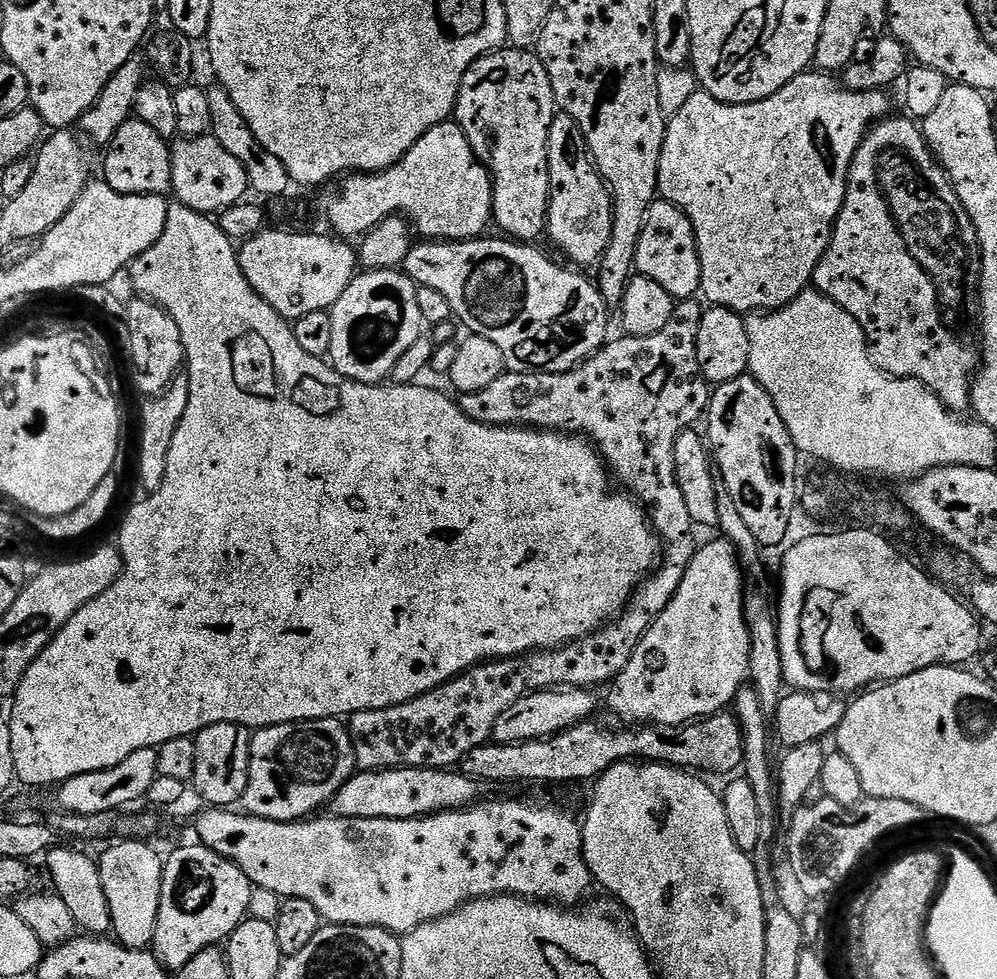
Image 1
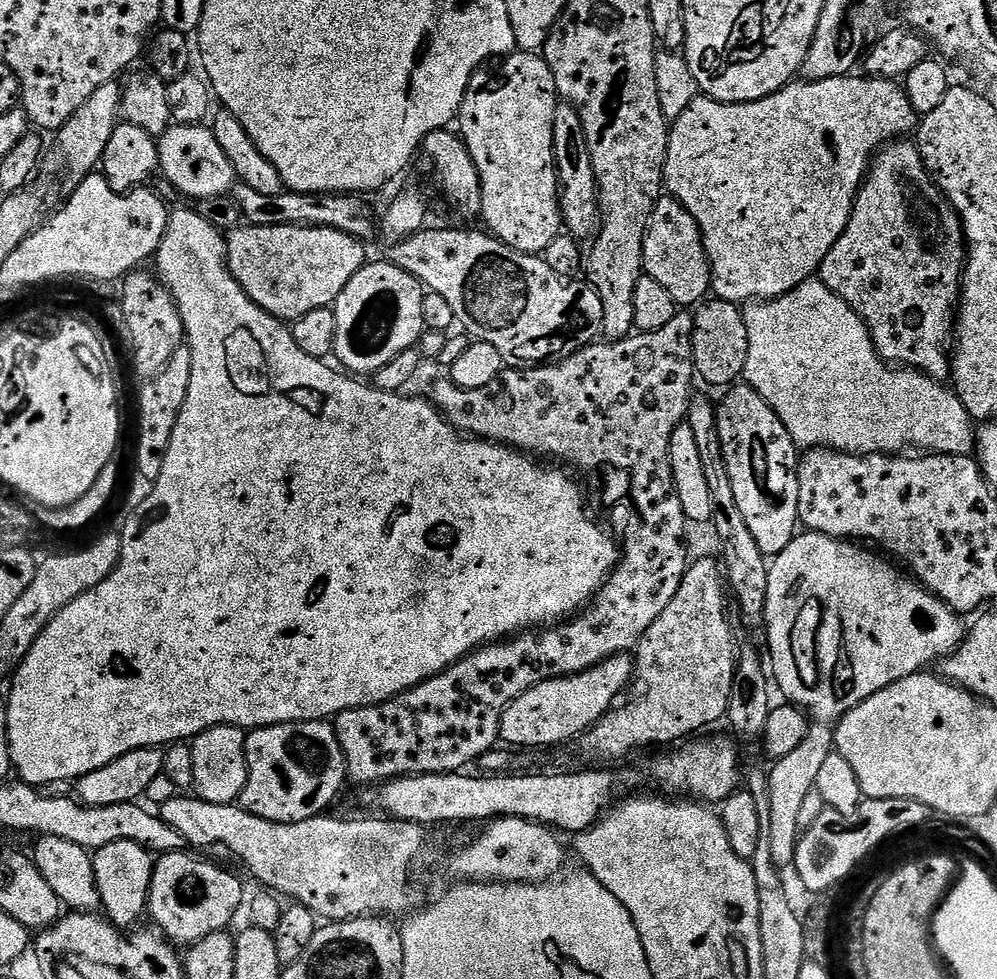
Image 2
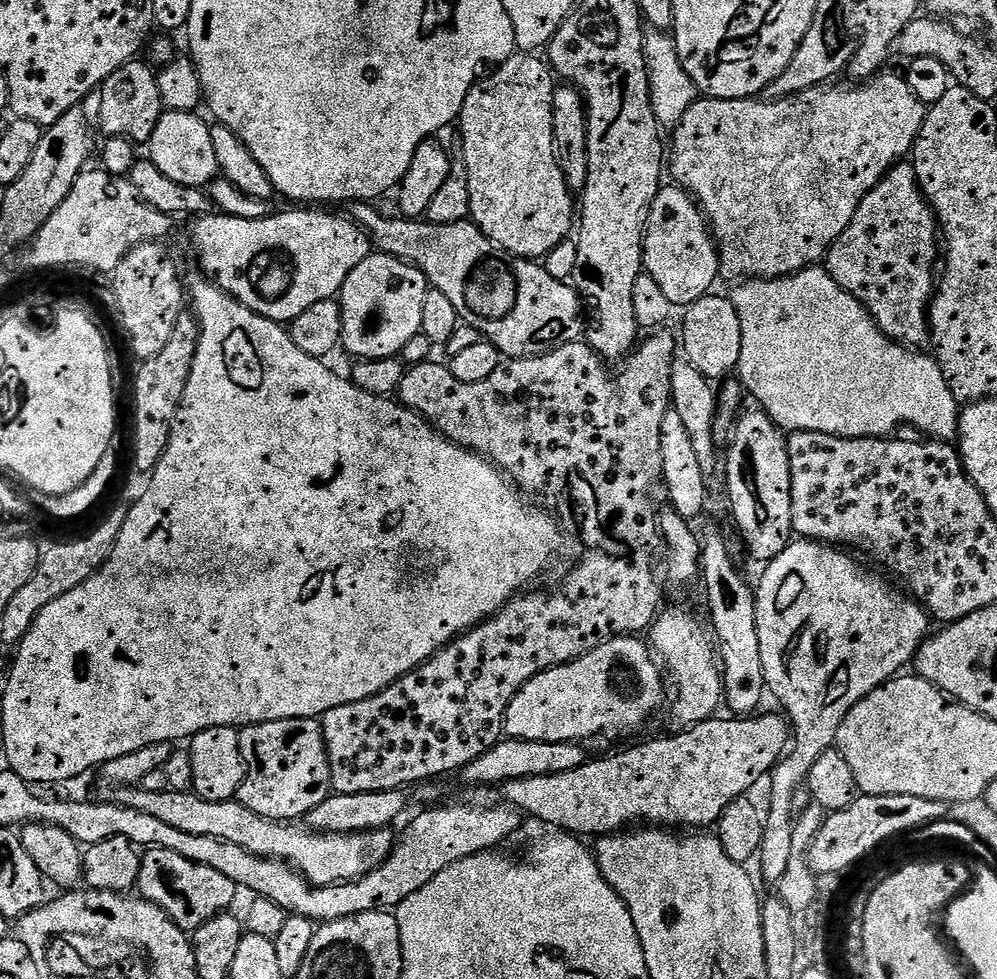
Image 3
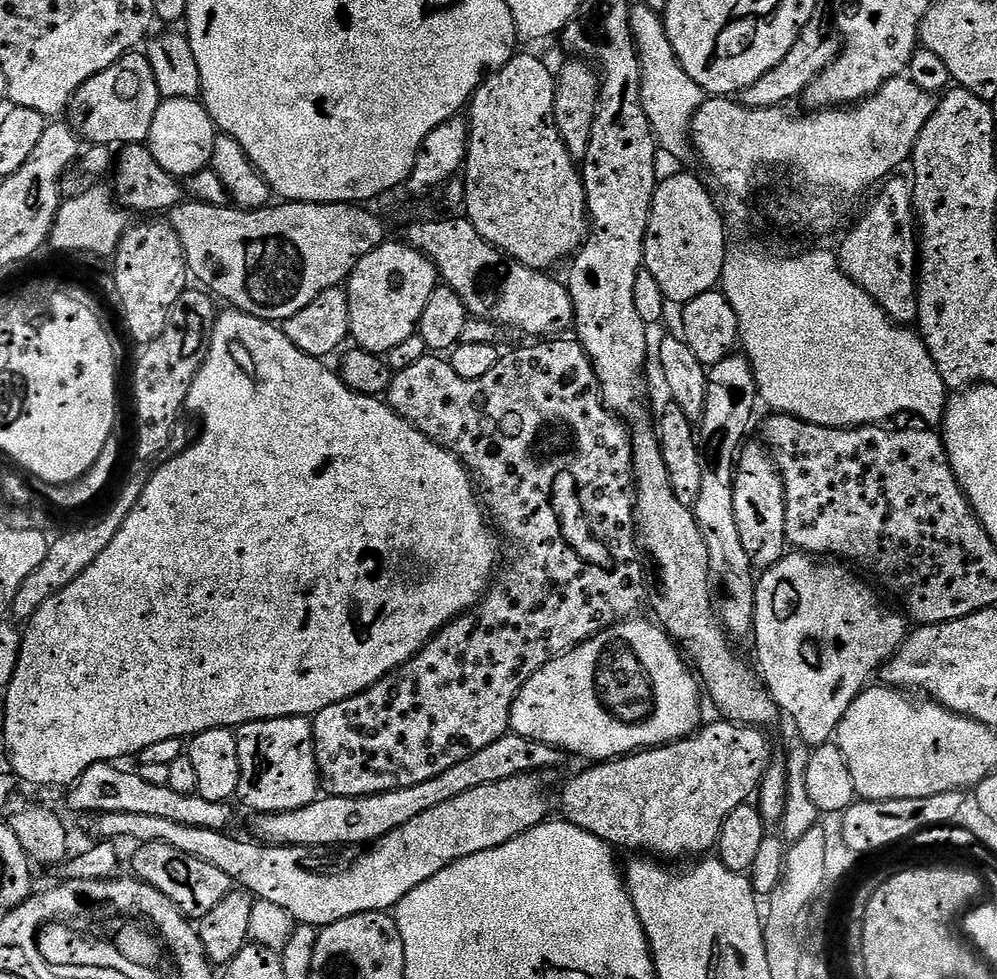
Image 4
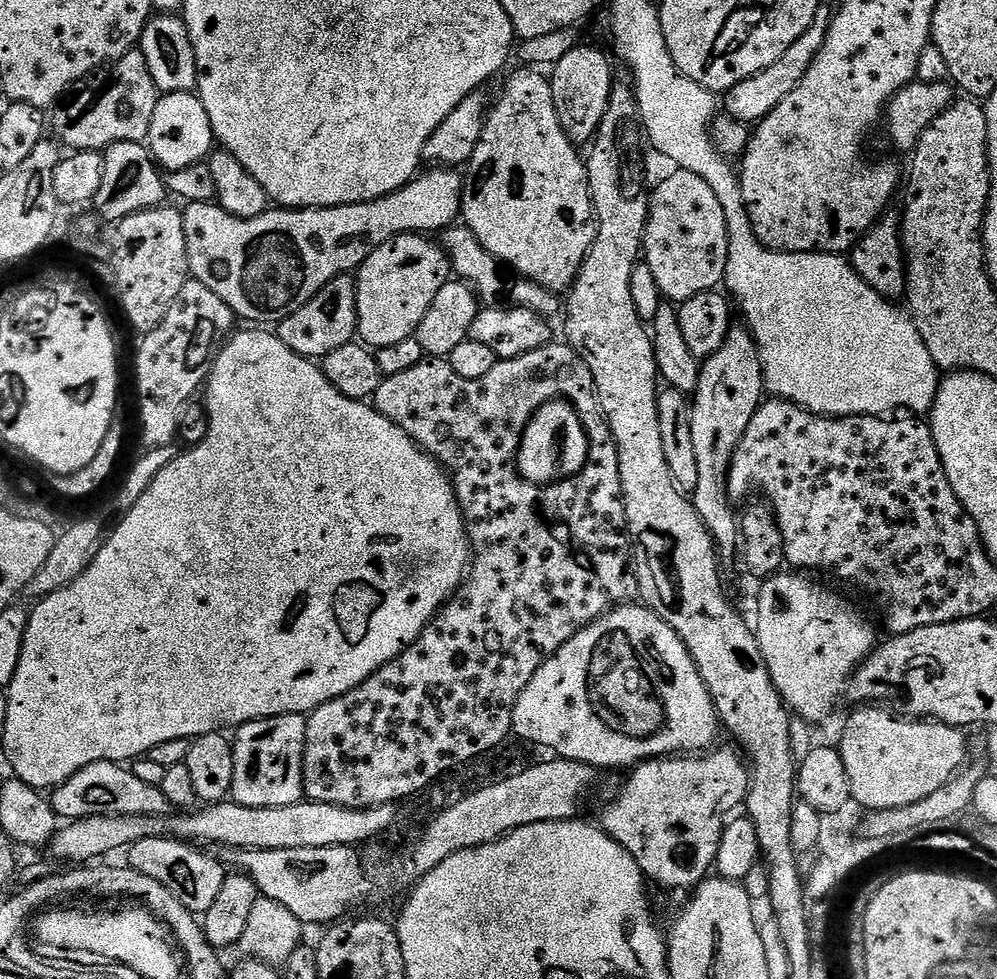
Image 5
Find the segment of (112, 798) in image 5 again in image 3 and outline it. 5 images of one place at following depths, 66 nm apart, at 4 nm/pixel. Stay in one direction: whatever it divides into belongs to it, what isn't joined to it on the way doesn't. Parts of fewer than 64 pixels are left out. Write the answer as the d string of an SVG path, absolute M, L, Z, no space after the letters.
M124 786L119 792L119 803L142 814L159 818L166 822L166 826L174 826L186 834L222 838L226 842L234 842L234 846L242 846L242 850L250 850L250 854L255 856L282 860L317 886L359 880L375 868L381 868L394 847L394 836L391 836L393 833L387 828L354 834L314 832L303 827L300 829L300 826L293 826L288 822L273 822L262 818L236 798L226 802L206 802L193 791L151 792L139 786Z

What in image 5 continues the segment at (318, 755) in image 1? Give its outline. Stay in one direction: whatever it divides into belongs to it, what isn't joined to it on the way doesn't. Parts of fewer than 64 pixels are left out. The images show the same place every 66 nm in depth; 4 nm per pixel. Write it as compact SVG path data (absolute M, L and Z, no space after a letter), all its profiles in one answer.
M294 714L255 720L235 729L232 740L234 786L231 799L251 808L290 806L305 799L304 743L307 729L307 719Z

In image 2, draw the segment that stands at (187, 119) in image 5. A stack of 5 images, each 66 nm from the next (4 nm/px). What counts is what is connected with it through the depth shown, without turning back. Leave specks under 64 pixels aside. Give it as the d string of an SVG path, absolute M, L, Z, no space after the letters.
M177 124L165 130L159 137L160 162L159 171L192 202L227 196L237 183L234 166L230 166L230 158L226 158L226 150L218 146L218 138L214 138L211 127L204 124Z

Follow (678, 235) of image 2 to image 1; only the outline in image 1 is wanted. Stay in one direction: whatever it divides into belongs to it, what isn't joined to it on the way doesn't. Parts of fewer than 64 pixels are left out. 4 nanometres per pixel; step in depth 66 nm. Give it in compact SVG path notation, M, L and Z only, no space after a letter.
M663 198L657 199L656 203L650 206L638 242L634 268L639 275L658 282L658 286L662 286L662 290L666 290L677 302L693 299L700 292L702 266L696 235L692 223L688 221L688 215L681 208L675 208Z

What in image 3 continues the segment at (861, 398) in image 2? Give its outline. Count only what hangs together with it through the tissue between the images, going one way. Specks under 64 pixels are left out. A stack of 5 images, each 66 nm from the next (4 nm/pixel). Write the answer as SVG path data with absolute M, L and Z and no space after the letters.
M813 266L795 272L793 276L779 276L777 280L761 280L748 278L737 283L733 292L730 292L732 305L738 310L738 318L742 322L742 354L740 355L740 367L738 379L746 389L747 395L757 400L759 407L768 417L777 424L785 433L793 432L817 432L818 434L834 434L845 436L851 440L857 440L863 436L887 437L899 424L913 424L920 433L928 438L935 438L945 442L957 439L960 431L960 414L962 405L950 394L950 386L946 386L946 378L942 374L940 364L931 355L923 356L920 350L913 350L903 344L897 344L875 321L872 315L864 308L858 298L854 298L834 280L828 273L827 267Z

